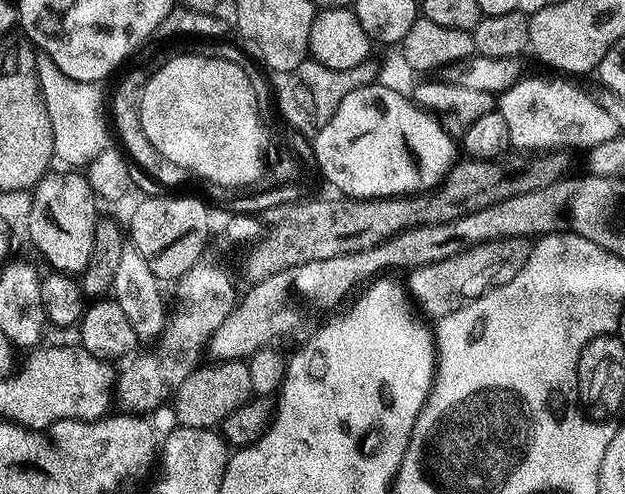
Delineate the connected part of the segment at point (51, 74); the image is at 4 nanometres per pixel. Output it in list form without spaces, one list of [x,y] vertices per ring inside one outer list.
[[[40,54],[36,57],[36,77],[40,80],[40,93],[46,102],[46,110],[50,114],[50,126],[54,134],[54,156],[64,166],[87,166],[102,150],[110,144],[110,120],[106,115],[106,96],[99,92],[96,84],[78,82],[74,78],[66,78],[49,56]]]

